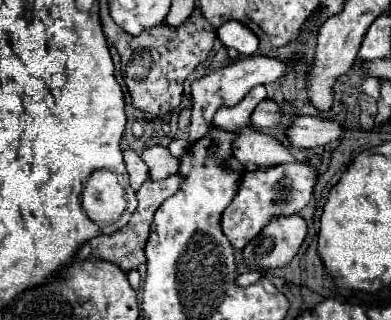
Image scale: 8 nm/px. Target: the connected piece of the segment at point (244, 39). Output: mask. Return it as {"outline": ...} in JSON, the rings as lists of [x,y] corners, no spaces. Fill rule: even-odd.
{"outline":[[[234,20],[226,22],[218,30],[218,38],[222,40],[224,46],[234,48],[234,50],[238,50],[240,54],[246,54],[246,56],[250,56],[258,50],[258,38],[250,30],[246,30],[240,22],[234,22]]]}

